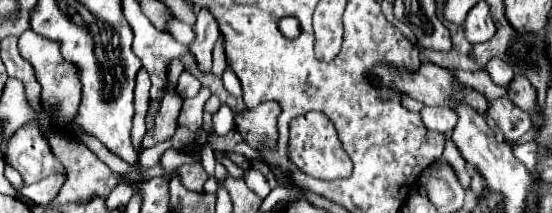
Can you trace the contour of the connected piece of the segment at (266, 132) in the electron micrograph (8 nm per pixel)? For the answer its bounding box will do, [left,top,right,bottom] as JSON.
[236,102,282,146]

